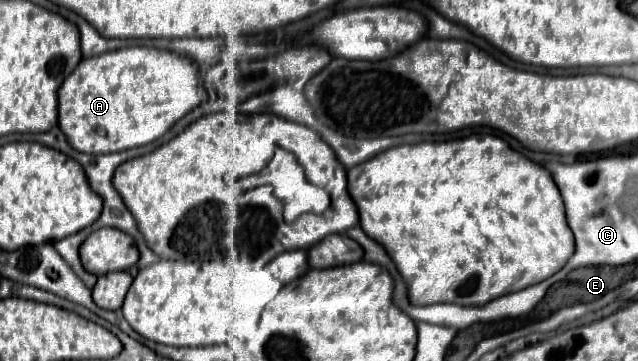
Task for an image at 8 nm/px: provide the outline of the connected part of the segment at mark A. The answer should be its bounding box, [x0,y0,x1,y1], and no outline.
[59,46,209,154]

